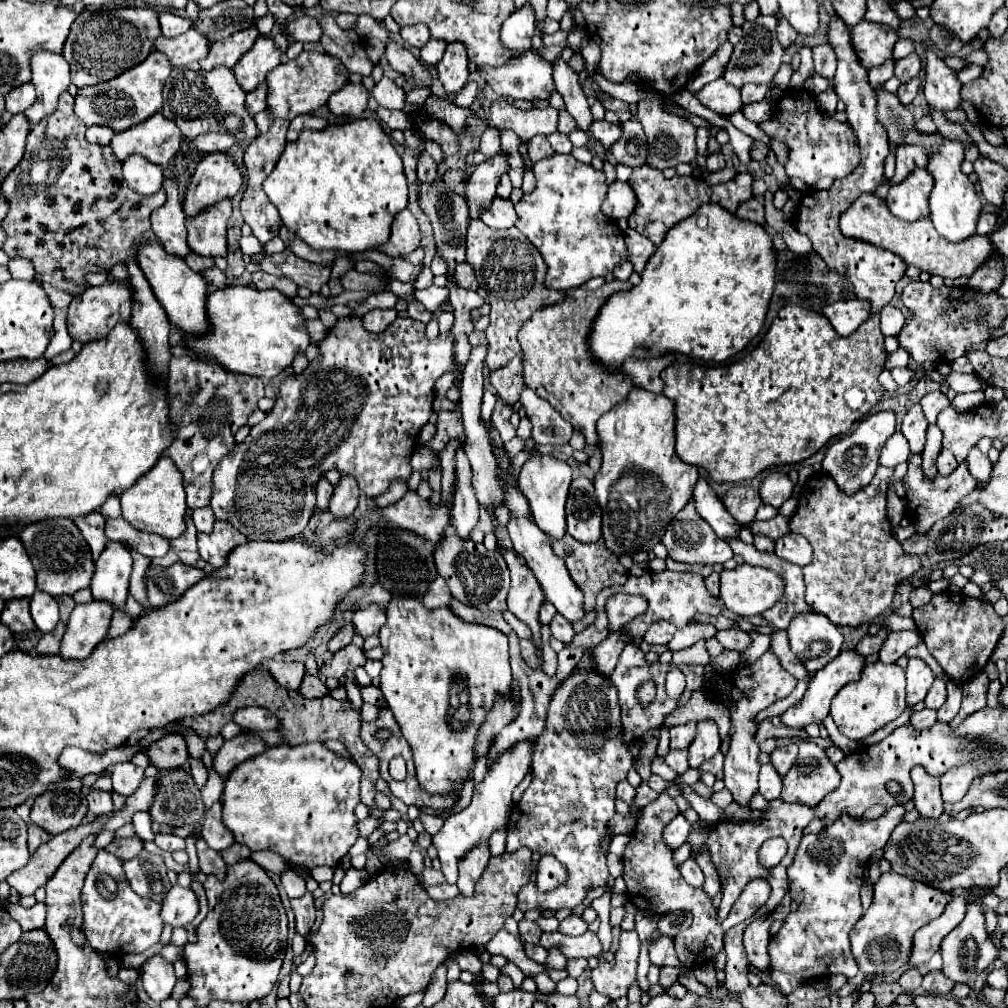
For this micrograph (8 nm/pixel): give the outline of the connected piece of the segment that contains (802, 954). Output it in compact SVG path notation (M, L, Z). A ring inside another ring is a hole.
M904 805L892 807L886 815L866 821L844 813L820 833L802 837L794 863L788 867L790 895L798 909L788 913L778 935L774 935L768 945L770 965L766 977L780 989L780 993L790 995L800 985L822 981L836 973L846 977L858 973L848 933L862 915L860 887L864 883L864 867L874 851L888 843L890 833L900 823L902 815Z

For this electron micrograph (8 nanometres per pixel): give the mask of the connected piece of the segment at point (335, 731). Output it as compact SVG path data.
M256 669L250 675L246 675L246 679L240 683L238 691L234 691L234 699L230 699L230 701L232 703L228 703L228 709L240 709L244 705L262 705L268 711L272 711L274 715L278 715L284 731L292 735L292 745L302 745L302 743L312 743L312 741L326 743L328 739L342 741L346 745L348 753L352 757L356 757L356 763L362 769L362 781L360 781L362 803L368 807L374 805L374 797L376 797L374 785L380 777L378 757L364 747L364 743L360 739L360 725L362 725L360 709L354 709L350 701L336 701L330 695L324 695L320 699L304 699L298 691L292 691L292 697L290 697L290 693L286 689L278 687L278 683L274 681L274 677L270 675L268 669Z

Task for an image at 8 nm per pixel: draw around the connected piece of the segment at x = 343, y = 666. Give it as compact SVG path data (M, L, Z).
M350 643L350 645L344 647L342 651L334 653L328 661L324 661L320 673L322 673L322 677L336 677L336 679L342 679L342 677L346 677L350 671L358 669L358 667L364 665L364 663L366 663L364 651Z

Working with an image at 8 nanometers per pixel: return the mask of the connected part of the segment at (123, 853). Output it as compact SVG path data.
M126 837L126 839L114 839L112 843L105 848L108 852L118 855L120 859L128 861L140 855L140 851L144 849L144 841L140 837Z

